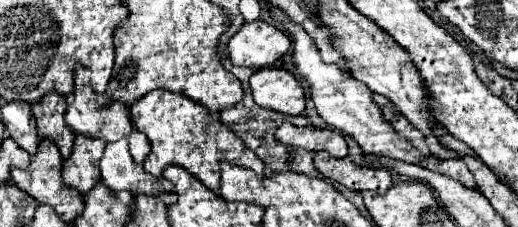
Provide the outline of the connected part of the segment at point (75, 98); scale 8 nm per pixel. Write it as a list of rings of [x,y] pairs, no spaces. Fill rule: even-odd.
[[[80,65],[74,71],[74,93],[68,101],[64,121],[72,129],[72,133],[86,135],[86,137],[92,137],[92,139],[102,139],[106,143],[114,143],[114,141],[126,137],[128,143],[130,143],[130,153],[132,153],[136,163],[142,163],[146,159],[146,155],[150,153],[150,141],[146,139],[144,133],[140,133],[134,127],[134,123],[130,119],[130,109],[126,105],[110,99],[108,95],[94,93],[94,89],[90,87],[90,71],[80,67]]]

